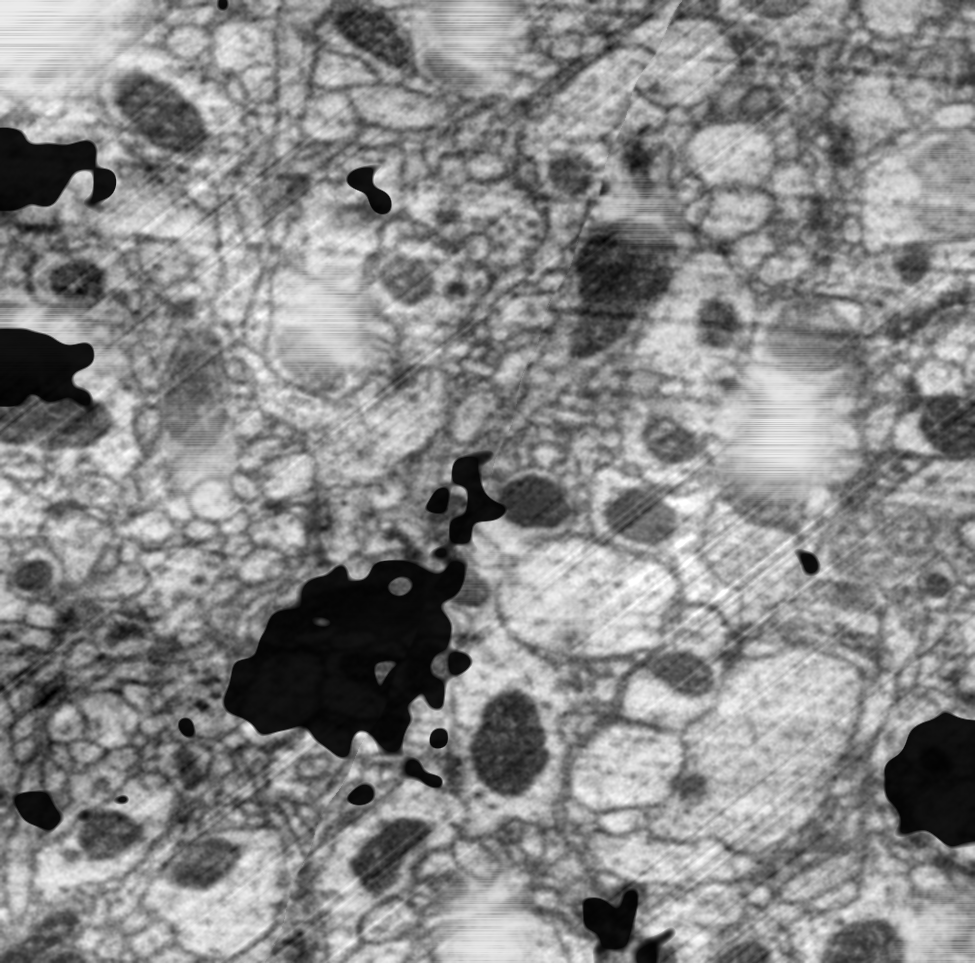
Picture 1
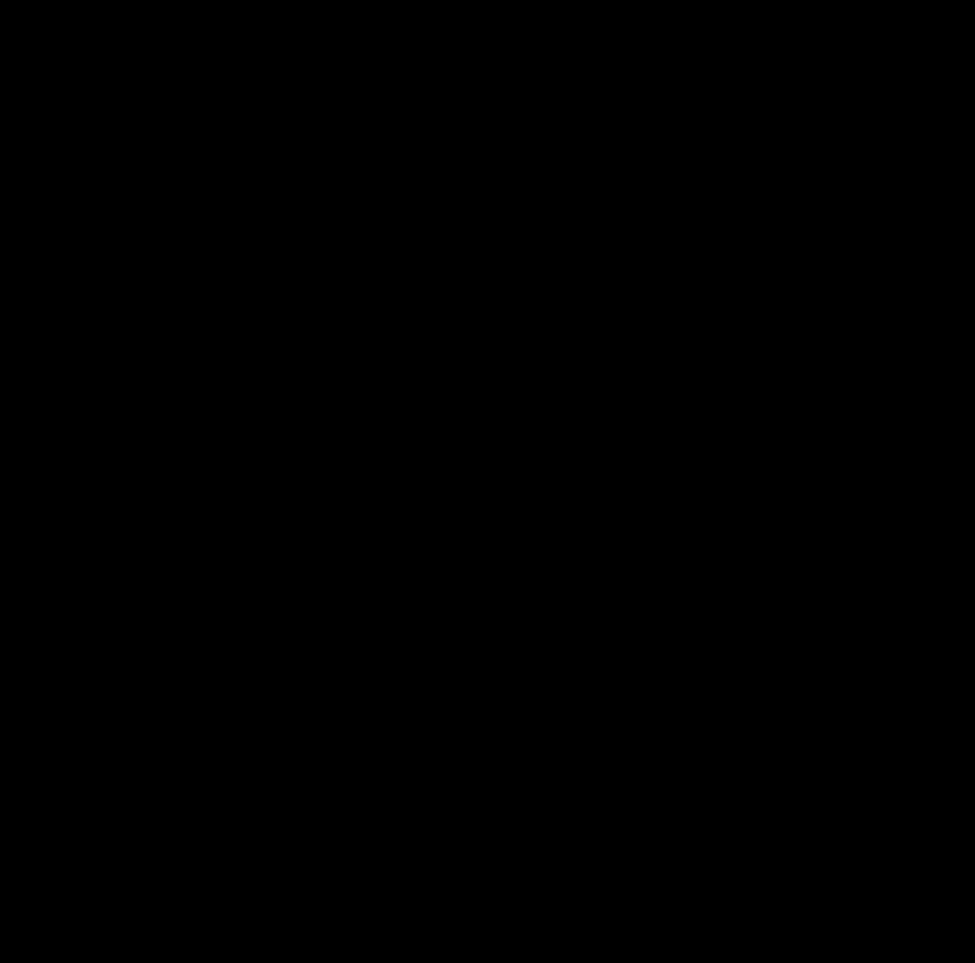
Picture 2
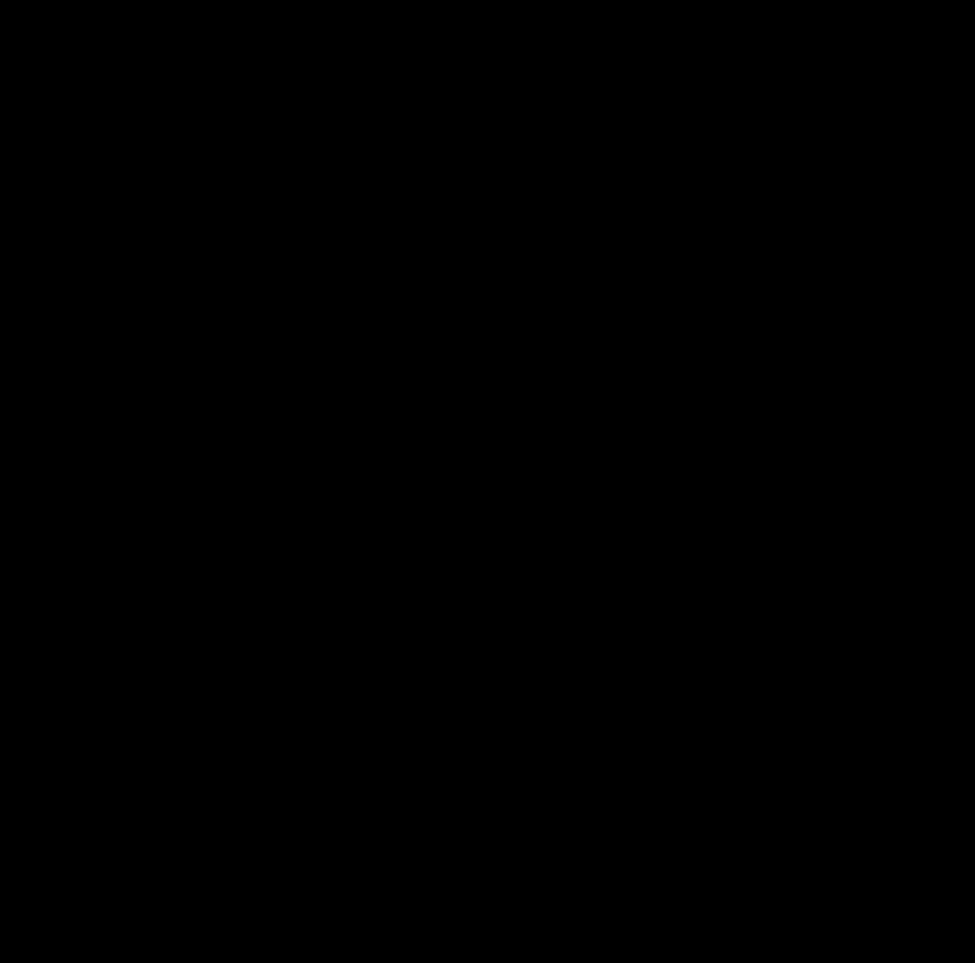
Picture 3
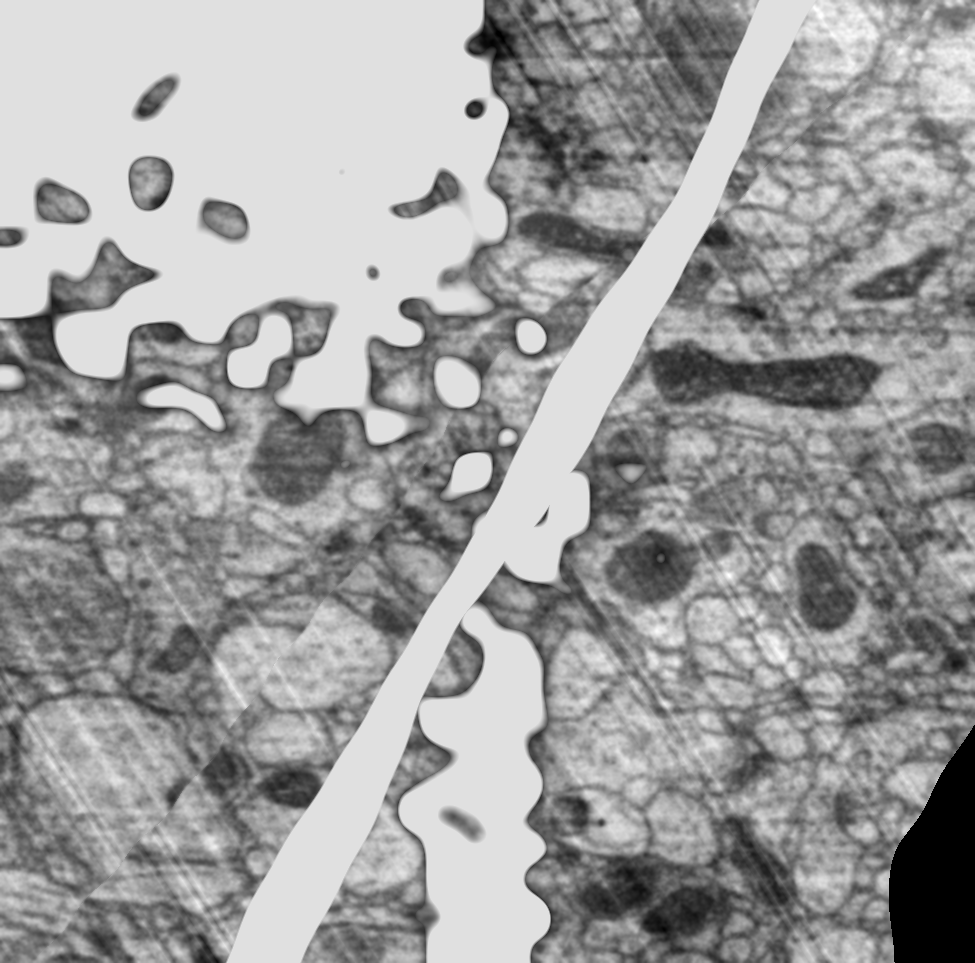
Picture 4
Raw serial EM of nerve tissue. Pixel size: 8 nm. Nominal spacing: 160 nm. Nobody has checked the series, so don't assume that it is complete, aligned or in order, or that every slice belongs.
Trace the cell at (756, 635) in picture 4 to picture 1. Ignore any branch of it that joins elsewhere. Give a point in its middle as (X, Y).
(213, 500)

